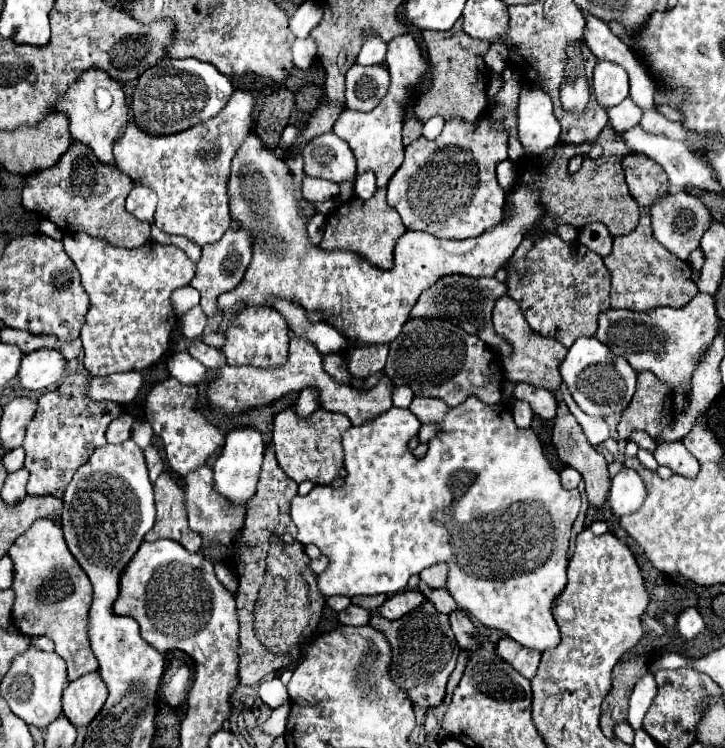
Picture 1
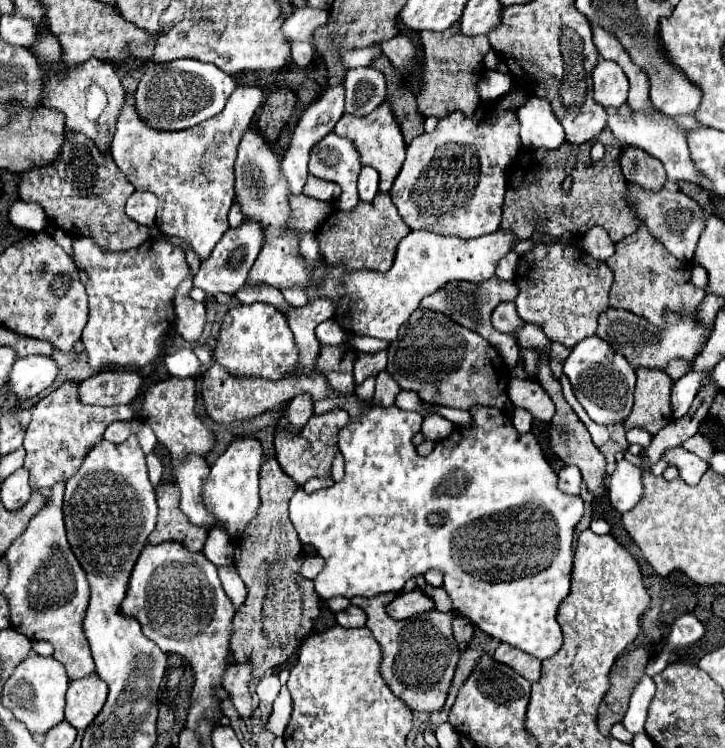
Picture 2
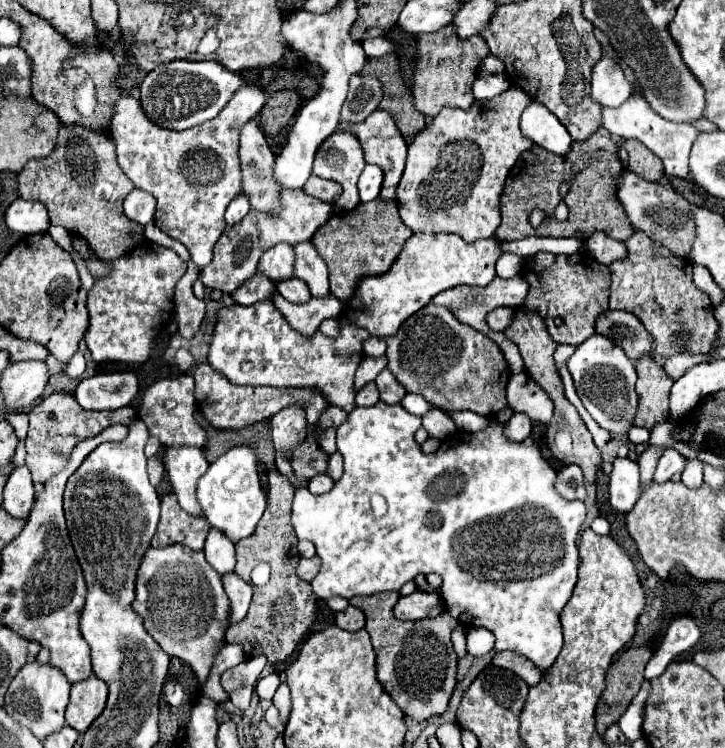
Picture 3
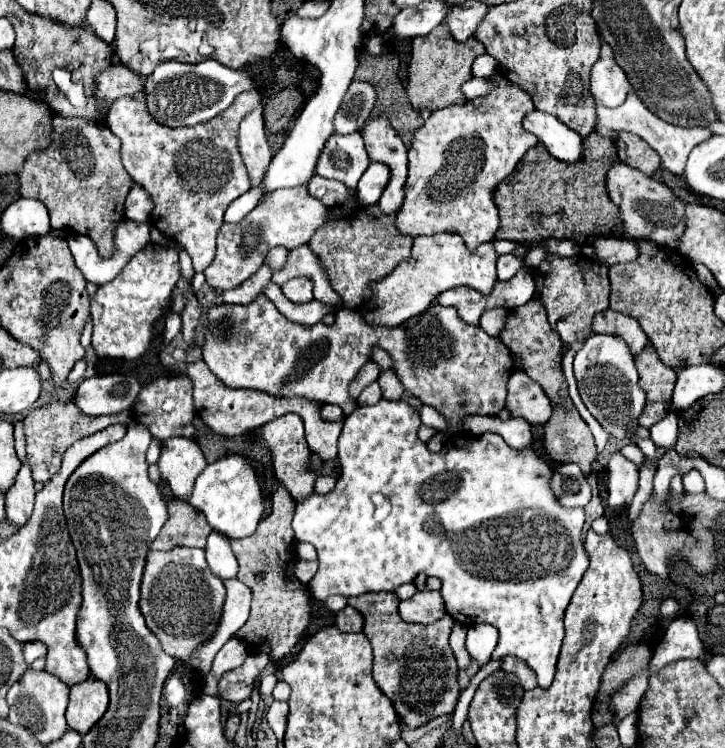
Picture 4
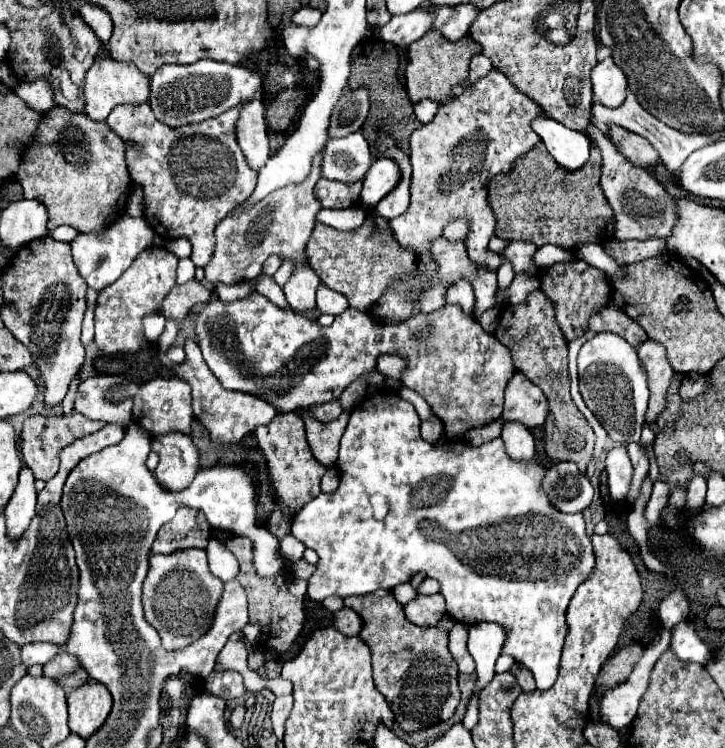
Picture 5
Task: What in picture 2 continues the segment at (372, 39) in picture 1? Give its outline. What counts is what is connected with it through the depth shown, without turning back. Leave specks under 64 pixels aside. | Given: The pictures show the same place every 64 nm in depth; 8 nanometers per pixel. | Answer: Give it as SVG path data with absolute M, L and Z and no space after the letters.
M371 45L360 50L348 50L348 52L342 50L340 56L346 68L356 68L356 66L370 66L370 62L382 56L382 52L376 45Z

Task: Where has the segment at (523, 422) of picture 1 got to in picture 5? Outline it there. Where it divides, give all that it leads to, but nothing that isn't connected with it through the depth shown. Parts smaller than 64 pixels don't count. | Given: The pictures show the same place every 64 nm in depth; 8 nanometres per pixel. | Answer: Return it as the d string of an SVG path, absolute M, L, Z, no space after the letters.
M520 422L502 424L502 440L508 450L508 456L514 460L532 460L534 458L534 438L526 426Z

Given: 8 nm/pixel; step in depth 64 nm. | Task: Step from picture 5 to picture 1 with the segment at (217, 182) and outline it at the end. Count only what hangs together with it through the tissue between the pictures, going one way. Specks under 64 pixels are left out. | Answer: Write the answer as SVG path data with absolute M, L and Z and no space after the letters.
M236 90L228 100L228 106L224 106L216 118L210 118L208 122L192 126L192 130L184 130L180 134L150 136L134 122L126 126L114 148L116 166L126 176L132 180L142 180L158 194L154 224L162 232L186 236L198 246L206 246L216 242L230 228L226 194L230 162L244 138L252 132L252 108L254 94Z

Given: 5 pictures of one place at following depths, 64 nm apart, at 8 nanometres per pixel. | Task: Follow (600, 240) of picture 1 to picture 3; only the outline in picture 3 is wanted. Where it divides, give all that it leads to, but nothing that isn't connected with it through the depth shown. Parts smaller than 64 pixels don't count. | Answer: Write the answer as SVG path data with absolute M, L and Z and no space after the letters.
M596 232L586 240L590 256L598 263L609 266L616 260L623 260L628 255L625 244L608 238L604 232Z

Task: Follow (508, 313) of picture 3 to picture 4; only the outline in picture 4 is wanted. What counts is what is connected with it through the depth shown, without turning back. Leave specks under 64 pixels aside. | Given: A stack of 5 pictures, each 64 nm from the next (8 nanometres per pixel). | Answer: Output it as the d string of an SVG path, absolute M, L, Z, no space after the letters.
M494 308L484 313L480 318L480 327L490 336L498 336L504 328L507 318L506 308Z

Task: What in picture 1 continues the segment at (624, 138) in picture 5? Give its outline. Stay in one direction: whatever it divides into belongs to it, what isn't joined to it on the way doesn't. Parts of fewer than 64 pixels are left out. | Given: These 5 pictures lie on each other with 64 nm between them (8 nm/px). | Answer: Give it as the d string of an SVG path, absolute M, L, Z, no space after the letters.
M628 154L624 158L624 172L630 194L642 208L650 208L668 196L668 178L664 170L646 156Z

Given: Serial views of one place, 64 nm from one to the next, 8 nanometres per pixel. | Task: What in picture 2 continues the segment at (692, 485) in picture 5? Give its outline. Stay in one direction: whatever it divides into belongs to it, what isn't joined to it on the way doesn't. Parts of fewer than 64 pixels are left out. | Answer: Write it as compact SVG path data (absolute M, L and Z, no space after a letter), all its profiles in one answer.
M682 446L666 450L662 454L662 460L670 462L674 468L678 468L680 478L688 484L698 484L698 480L702 478L702 474L706 472L706 464L692 452L684 450Z

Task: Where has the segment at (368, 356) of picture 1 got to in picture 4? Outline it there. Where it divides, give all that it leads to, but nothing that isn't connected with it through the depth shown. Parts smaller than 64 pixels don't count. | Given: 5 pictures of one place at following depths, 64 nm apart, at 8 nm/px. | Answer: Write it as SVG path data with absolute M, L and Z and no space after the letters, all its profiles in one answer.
M374 360L366 362L366 364L362 366L362 370L358 372L358 376L354 378L354 382L350 384L350 396L356 400L356 398L360 396L360 392L362 392L368 384L372 384L378 376L380 376L380 366L376 366Z

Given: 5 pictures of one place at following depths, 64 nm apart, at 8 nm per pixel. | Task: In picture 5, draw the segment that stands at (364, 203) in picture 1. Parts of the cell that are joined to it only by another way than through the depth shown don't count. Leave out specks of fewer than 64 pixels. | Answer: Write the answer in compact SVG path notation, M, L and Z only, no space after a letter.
M370 212L360 228L348 232L336 230L326 224L318 224L308 240L306 254L318 278L328 288L344 294L348 298L348 304L356 310L370 308L392 284L392 280L408 278L416 260L412 250L400 246L392 238L390 220L380 218L380 214L376 212Z

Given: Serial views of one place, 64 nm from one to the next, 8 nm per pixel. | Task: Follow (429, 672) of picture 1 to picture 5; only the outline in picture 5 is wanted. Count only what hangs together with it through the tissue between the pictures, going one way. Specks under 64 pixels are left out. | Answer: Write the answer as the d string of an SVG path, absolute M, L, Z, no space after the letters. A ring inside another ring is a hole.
M386 590L364 596L348 596L344 606L352 608L364 622L360 638L372 650L374 684L388 700L396 722L406 732L414 732L448 720L460 704L458 668L448 650L448 632L438 626L420 628L408 622L402 606L398 606L392 592ZM428 668L430 672L434 668L434 672L426 674Z

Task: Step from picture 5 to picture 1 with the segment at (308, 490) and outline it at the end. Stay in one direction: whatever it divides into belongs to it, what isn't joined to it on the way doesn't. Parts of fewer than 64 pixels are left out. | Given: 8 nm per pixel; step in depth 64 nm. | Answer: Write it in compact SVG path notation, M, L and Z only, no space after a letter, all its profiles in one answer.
M308 388L308 390L302 390L296 404L294 404L296 412L300 416L310 416L312 412L316 412L320 408L320 400L318 400L318 390L316 388Z

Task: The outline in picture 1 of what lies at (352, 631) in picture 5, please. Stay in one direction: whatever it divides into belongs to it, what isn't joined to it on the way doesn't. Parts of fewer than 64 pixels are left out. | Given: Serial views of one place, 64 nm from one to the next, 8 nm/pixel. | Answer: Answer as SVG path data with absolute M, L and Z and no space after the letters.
M350 604L348 610L342 610L338 614L338 620L342 624L348 624L348 626L364 626L364 624L370 622L370 612L360 608L360 606L356 606L356 604Z

